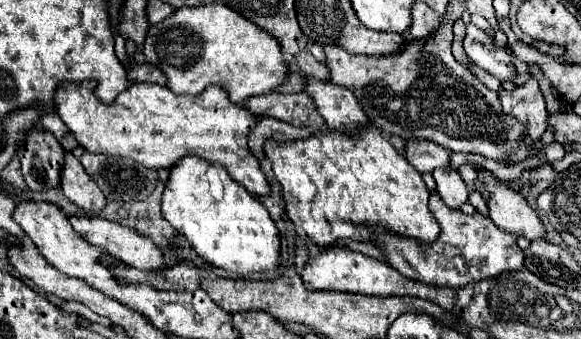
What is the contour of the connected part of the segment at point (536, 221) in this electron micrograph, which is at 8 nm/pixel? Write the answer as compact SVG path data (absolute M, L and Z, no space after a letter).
M477 167L479 179L487 183L487 189L491 191L489 199L489 217L493 223L513 235L523 235L529 241L533 239L545 239L545 227L537 215L535 209L527 205L527 201L513 189L505 187L491 171L485 171L483 167Z

